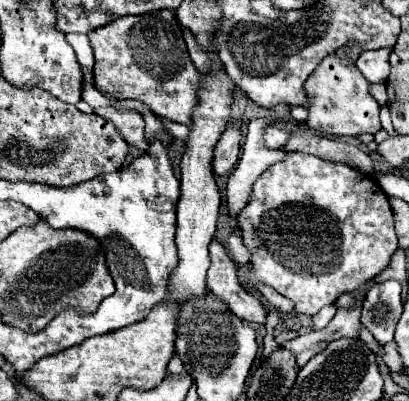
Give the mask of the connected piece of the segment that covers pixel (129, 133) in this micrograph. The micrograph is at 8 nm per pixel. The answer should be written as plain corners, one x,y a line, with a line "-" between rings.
100,107
94,111
96,115
112,121
120,135
128,141
128,145
134,145
142,151
148,149
148,137
144,133
144,119
140,113
136,111
124,111
124,109
116,109
116,107

